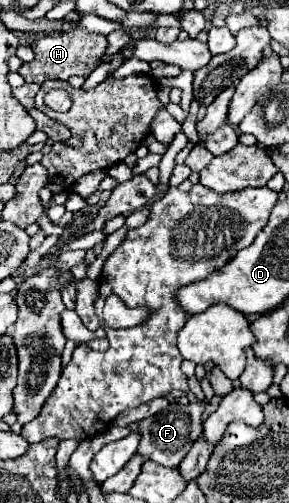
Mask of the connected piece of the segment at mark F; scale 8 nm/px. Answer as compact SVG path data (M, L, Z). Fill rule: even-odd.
M172 403L170 407L166 407L164 411L142 419L138 423L138 433L140 433L140 445L138 445L138 453L144 459L152 459L164 467L178 467L182 457L190 451L192 443L198 439L198 435L202 433L202 411L204 411L204 403L188 403L188 405L176 405Z

